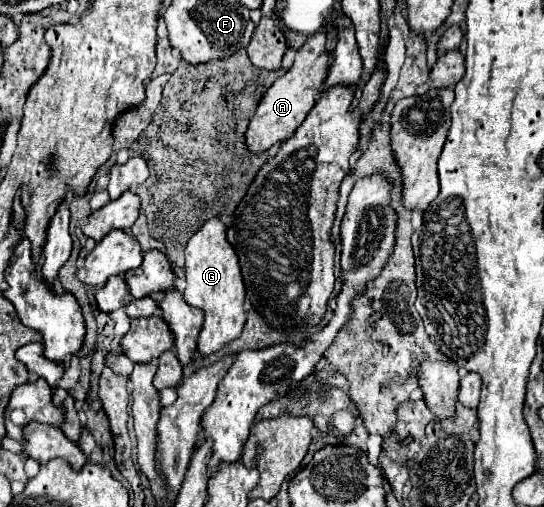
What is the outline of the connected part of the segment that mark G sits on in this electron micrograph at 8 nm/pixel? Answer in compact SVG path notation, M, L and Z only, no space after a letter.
M218 216L210 218L186 244L186 290L184 300L204 310L204 326L198 336L198 352L208 356L230 340L238 338L246 324L246 288L234 246L226 240L226 224Z

